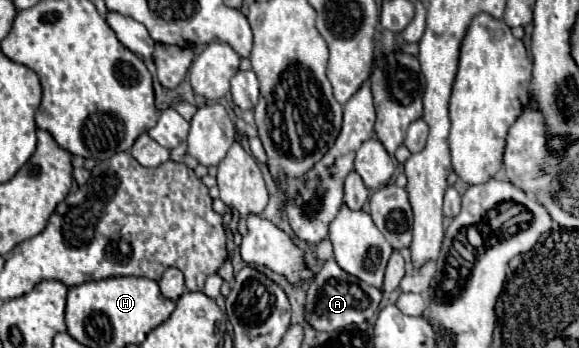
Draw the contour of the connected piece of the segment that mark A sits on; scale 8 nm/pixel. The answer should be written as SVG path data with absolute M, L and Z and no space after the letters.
M327 260L317 274L317 280L309 284L307 296L305 296L305 308L303 316L309 326L313 326L319 332L333 332L341 330L349 324L361 324L361 322L375 322L375 314L381 302L381 290L369 288L367 284L361 284L355 276L349 276L343 272L335 260Z

